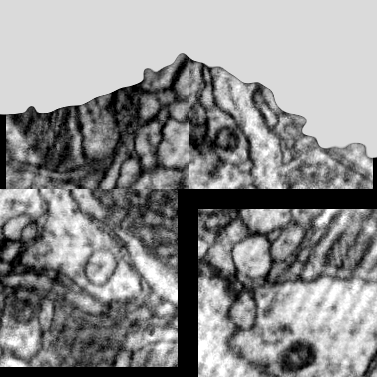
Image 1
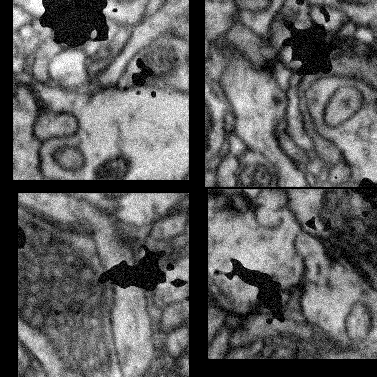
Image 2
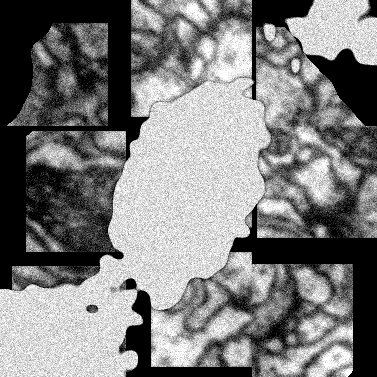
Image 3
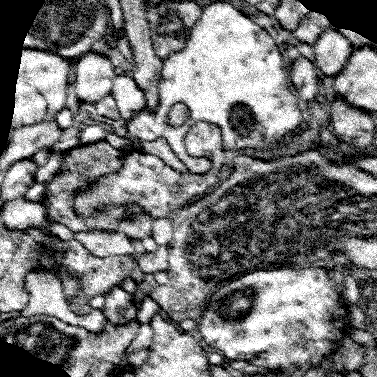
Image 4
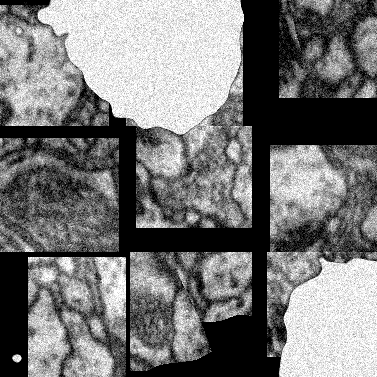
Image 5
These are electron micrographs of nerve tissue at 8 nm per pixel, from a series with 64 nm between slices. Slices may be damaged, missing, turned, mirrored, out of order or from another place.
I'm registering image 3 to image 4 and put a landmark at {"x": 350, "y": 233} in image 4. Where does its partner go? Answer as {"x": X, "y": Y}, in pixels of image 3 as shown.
{"x": 57, "y": 178}

